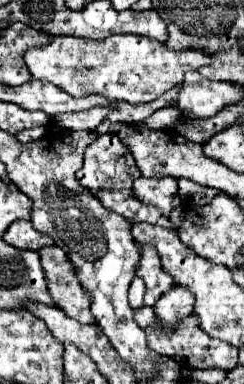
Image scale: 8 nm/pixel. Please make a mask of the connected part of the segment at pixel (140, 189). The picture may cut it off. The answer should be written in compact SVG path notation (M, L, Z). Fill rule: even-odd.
M137 178L133 182L133 194L139 202L159 208L165 218L181 206L175 178Z

